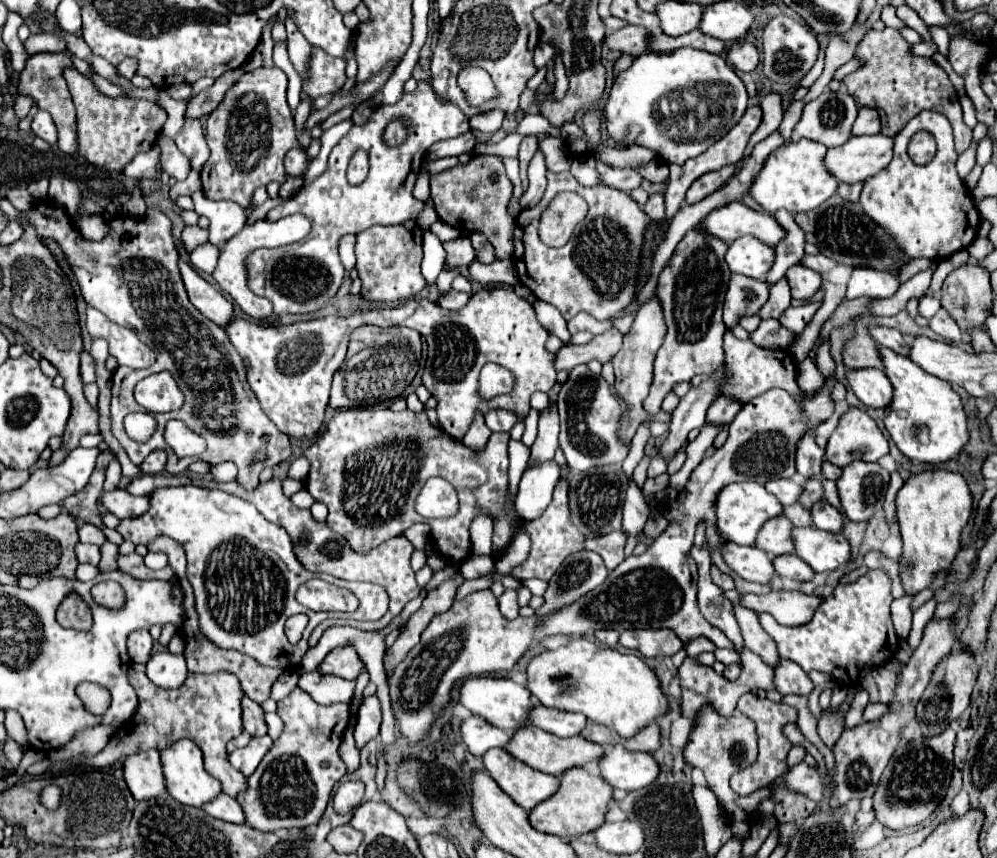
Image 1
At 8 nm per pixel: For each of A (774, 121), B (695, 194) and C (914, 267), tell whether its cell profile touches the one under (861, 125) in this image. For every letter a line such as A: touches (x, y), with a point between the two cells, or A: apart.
A: apart
B: apart
C: apart

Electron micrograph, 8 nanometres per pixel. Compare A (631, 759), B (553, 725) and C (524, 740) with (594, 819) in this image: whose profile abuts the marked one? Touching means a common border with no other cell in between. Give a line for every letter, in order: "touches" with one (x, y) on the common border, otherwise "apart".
A: touches (606, 781)
B: apart
C: touches (571, 768)

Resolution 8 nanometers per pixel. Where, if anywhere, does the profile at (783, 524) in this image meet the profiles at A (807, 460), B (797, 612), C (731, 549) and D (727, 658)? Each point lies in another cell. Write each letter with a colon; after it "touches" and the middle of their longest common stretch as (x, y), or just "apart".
A: apart
B: apart
C: touches (765, 551)
D: apart

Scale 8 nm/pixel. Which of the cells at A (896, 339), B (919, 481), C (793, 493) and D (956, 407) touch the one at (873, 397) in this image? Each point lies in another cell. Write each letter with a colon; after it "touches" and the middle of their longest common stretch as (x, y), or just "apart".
A: apart
B: apart
C: apart
D: touches (892, 387)

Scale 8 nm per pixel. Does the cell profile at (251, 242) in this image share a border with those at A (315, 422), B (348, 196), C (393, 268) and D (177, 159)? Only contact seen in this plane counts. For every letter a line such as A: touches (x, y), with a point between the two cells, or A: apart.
A: touches (257, 320)
B: touches (275, 247)
C: apart
D: apart

